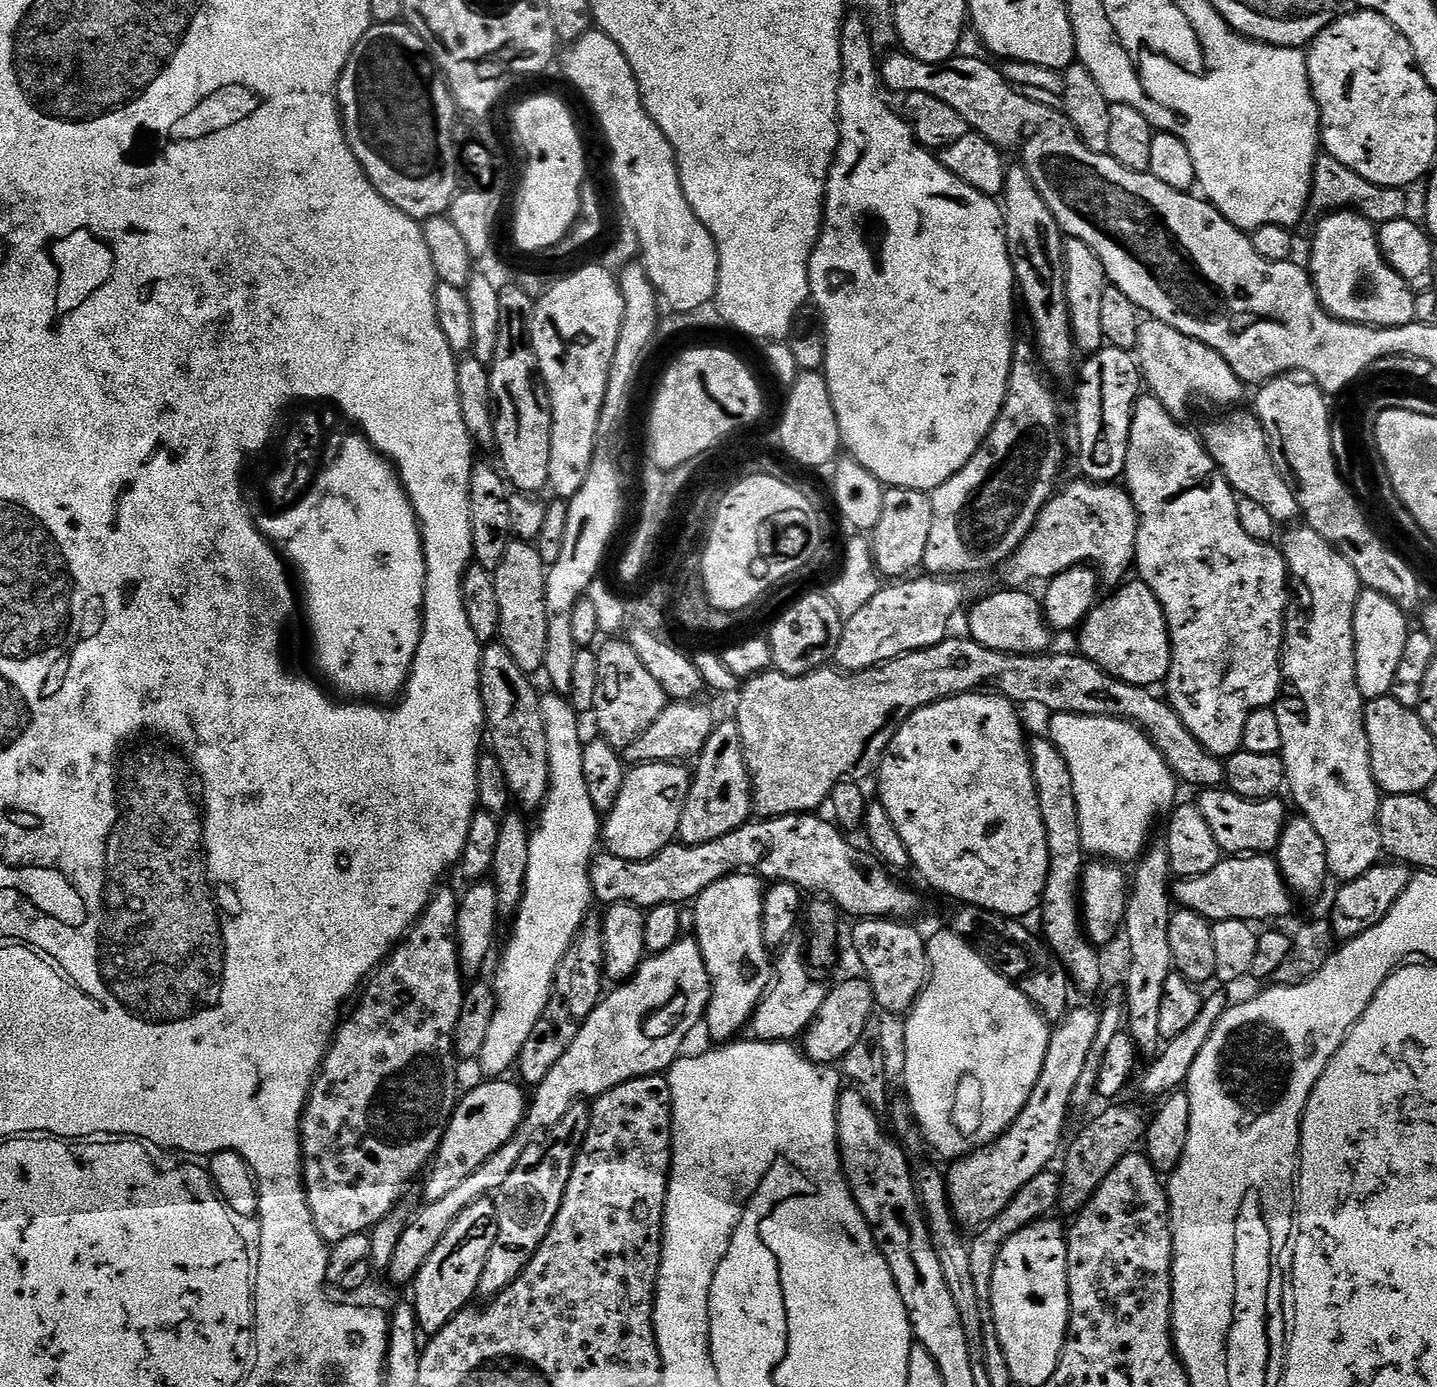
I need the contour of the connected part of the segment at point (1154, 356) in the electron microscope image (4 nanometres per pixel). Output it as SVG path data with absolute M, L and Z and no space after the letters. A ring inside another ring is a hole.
M1148 318L1141 323L1135 351L1138 353L1142 380L1146 385L1147 391L1156 396L1158 402L1162 402L1162 406L1166 406L1169 414L1177 418L1184 418L1184 415L1188 412L1188 407L1196 399L1213 400L1216 404L1232 404L1228 406L1236 406L1239 405L1236 403L1243 398L1244 391L1246 391L1244 381L1238 378L1238 374L1234 374L1234 370L1230 370L1230 366L1214 349L1202 342L1198 342L1194 338L1190 338L1186 334L1182 334L1178 330L1174 330L1170 326L1166 326L1166 322L1161 320Z

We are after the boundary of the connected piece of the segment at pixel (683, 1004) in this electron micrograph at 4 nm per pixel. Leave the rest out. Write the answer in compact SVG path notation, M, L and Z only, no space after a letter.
M681 938L666 950L649 955L633 979L613 988L616 989L612 993L609 991L590 1018L586 1018L570 1050L558 1058L558 1066L554 1066L554 1070L550 1070L550 1074L535 1085L533 1092L536 1093L533 1096L531 1093L524 1123L512 1140L506 1142L506 1146L502 1146L502 1150L495 1152L478 1170L474 1170L470 1178L454 1186L450 1194L427 1201L417 1216L415 1213L398 1242L398 1250L394 1250L387 1279L392 1279L396 1284L411 1285L458 1214L462 1214L466 1206L499 1192L506 1178L510 1178L514 1166L518 1166L518 1158L522 1158L533 1137L553 1128L558 1118L562 1118L562 1114L566 1114L573 1104L606 1094L614 1090L614 1086L639 1076L667 1073L681 1055L680 1047L684 1039L695 1030L696 1023L699 1025L703 1021L704 1013L708 1011L708 1000L712 997L712 979L706 970L702 950L692 938Z

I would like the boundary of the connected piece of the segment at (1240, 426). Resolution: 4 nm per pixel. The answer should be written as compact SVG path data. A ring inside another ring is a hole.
M1232 410L1225 420L1216 420L1205 432L1202 432L1204 447L1212 455L1212 460L1220 472L1228 479L1237 497L1258 502L1266 506L1270 518L1278 526L1288 526L1301 519L1298 498L1293 485L1288 484L1285 473L1276 467L1268 449L1268 439L1260 420L1251 411ZM1292 520L1292 521L1291 521Z

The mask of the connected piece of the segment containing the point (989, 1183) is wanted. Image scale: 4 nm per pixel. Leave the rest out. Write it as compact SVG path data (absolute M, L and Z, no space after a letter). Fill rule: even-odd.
M1095 1007L1069 1010L1051 1029L1046 1062L1042 1062L1042 1074L1038 1074L1038 1086L1034 1086L1034 1094L1020 1117L991 1144L951 1161L949 1168L952 1169L946 1172L948 1197L961 1229L980 1230L998 1218L1015 1195L1032 1178L1045 1171L1056 1155L1061 1155L1060 1139L1072 1108L1071 1094L1085 1069L1094 1034L1098 1031L1099 1016Z

